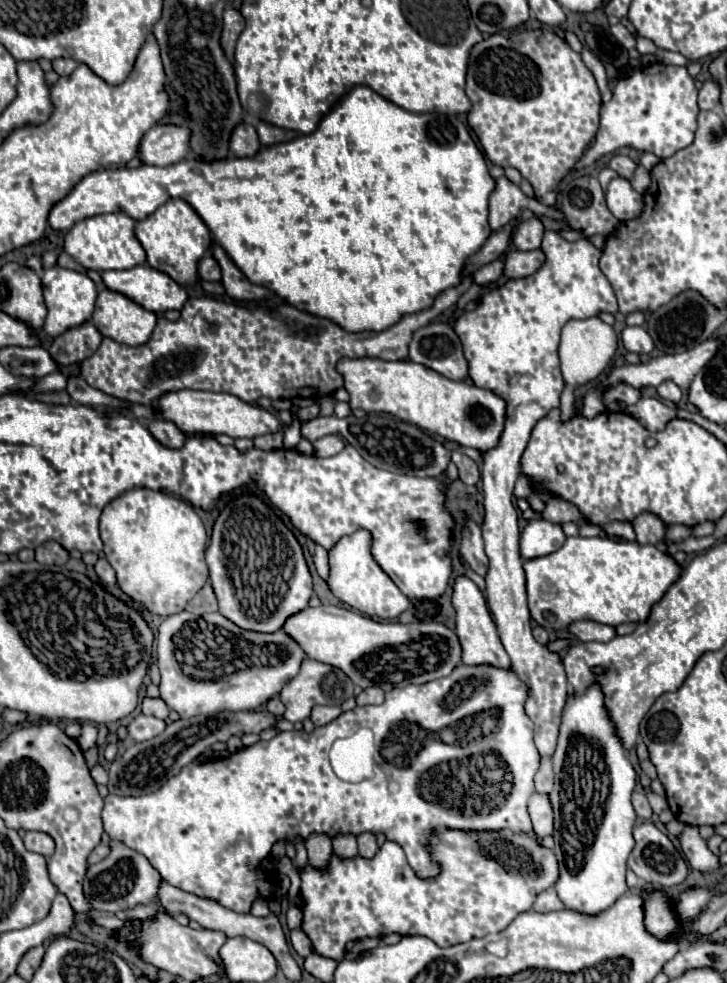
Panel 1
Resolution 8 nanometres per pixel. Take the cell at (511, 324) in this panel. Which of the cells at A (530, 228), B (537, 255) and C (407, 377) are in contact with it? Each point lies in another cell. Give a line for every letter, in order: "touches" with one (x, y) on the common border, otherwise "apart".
A: touches (542, 239)
B: touches (536, 270)
C: touches (505, 411)

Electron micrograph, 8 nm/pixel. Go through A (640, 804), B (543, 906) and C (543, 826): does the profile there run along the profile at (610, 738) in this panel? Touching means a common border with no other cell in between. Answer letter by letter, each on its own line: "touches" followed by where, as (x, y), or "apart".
A: touches (633, 806)
B: touches (558, 896)
C: touches (552, 814)

